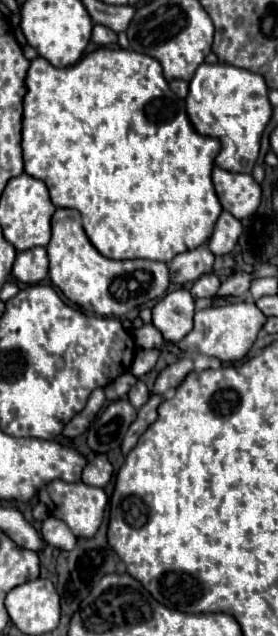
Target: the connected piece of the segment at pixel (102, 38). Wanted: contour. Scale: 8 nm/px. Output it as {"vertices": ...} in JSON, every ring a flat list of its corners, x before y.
{"vertices":[[95,25,93,27,93,41,97,45,115,45,117,43,117,33,103,27,103,25]]}

